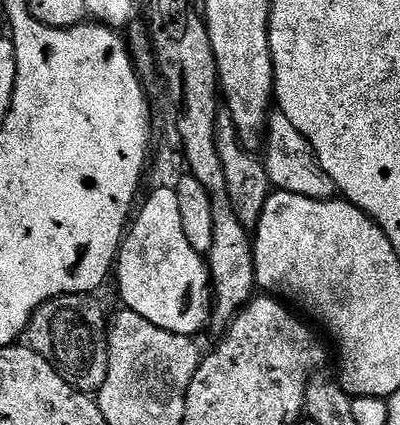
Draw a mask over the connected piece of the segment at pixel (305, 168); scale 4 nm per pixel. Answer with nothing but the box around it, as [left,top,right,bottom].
[263,111,338,201]

